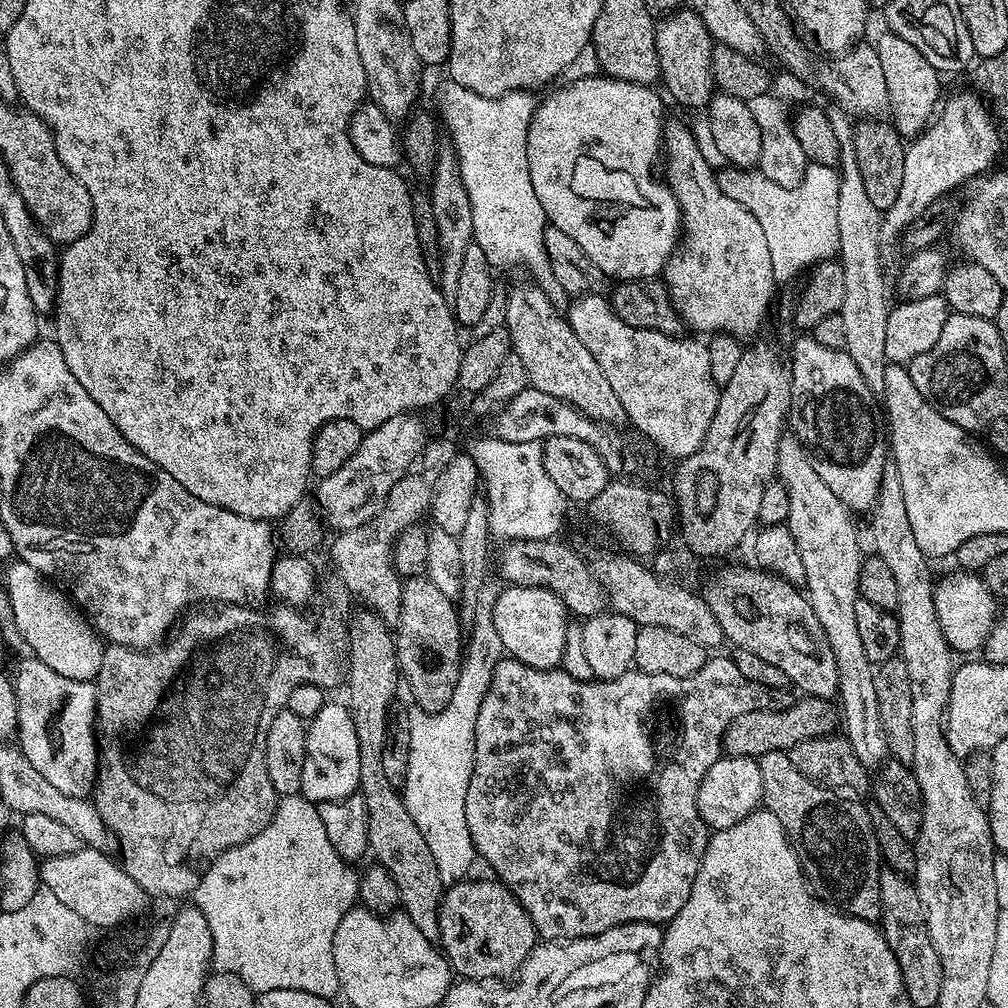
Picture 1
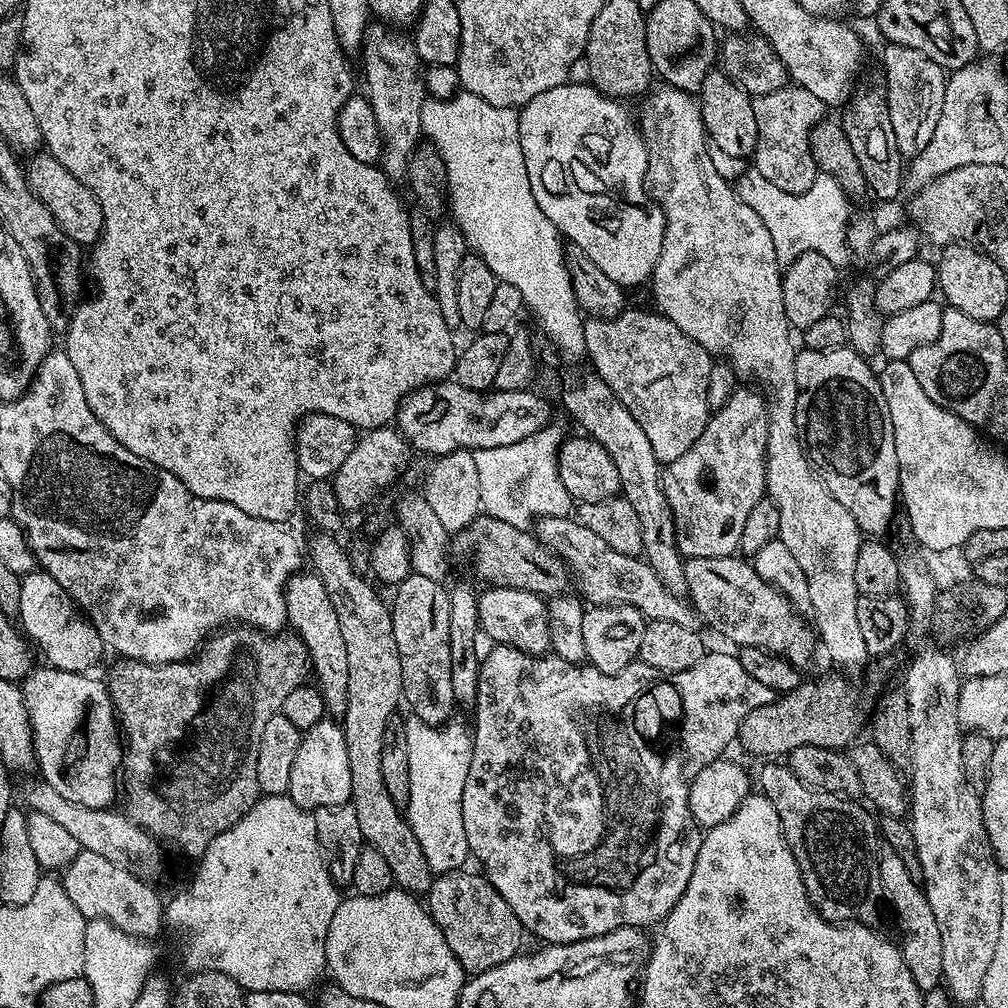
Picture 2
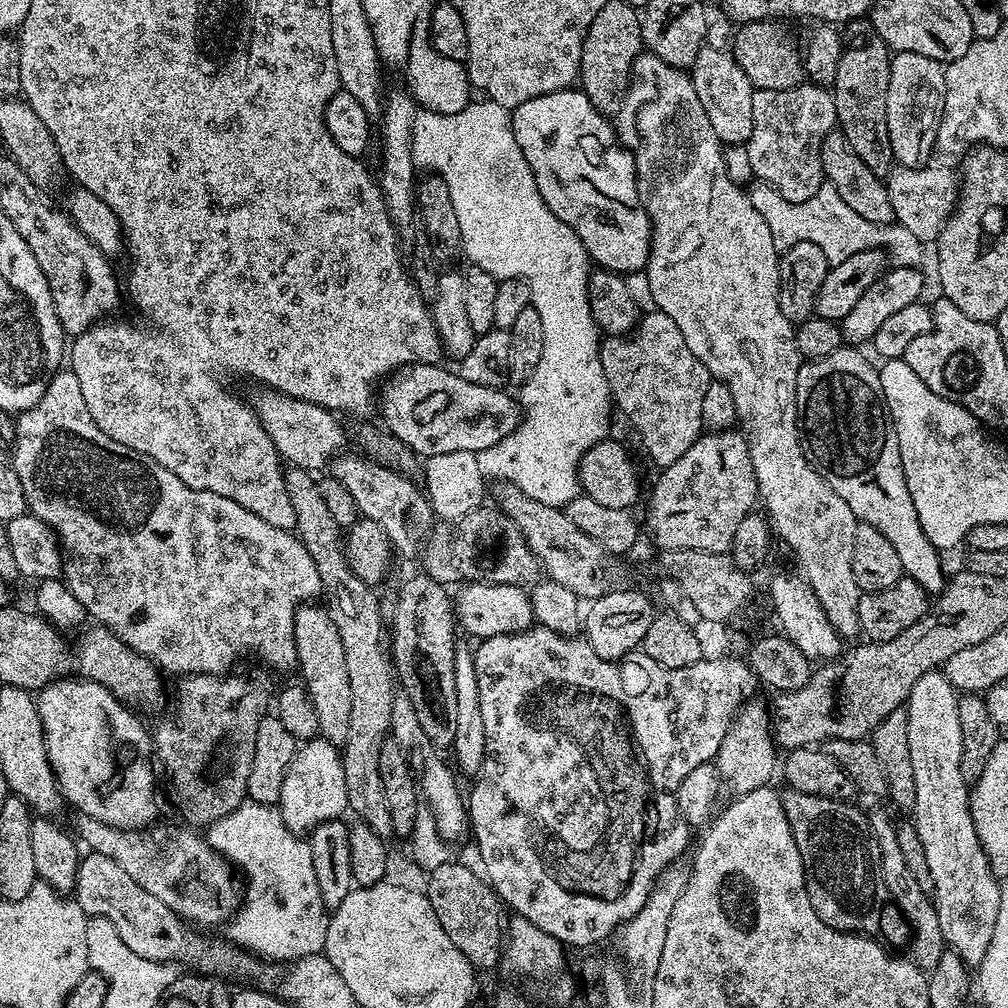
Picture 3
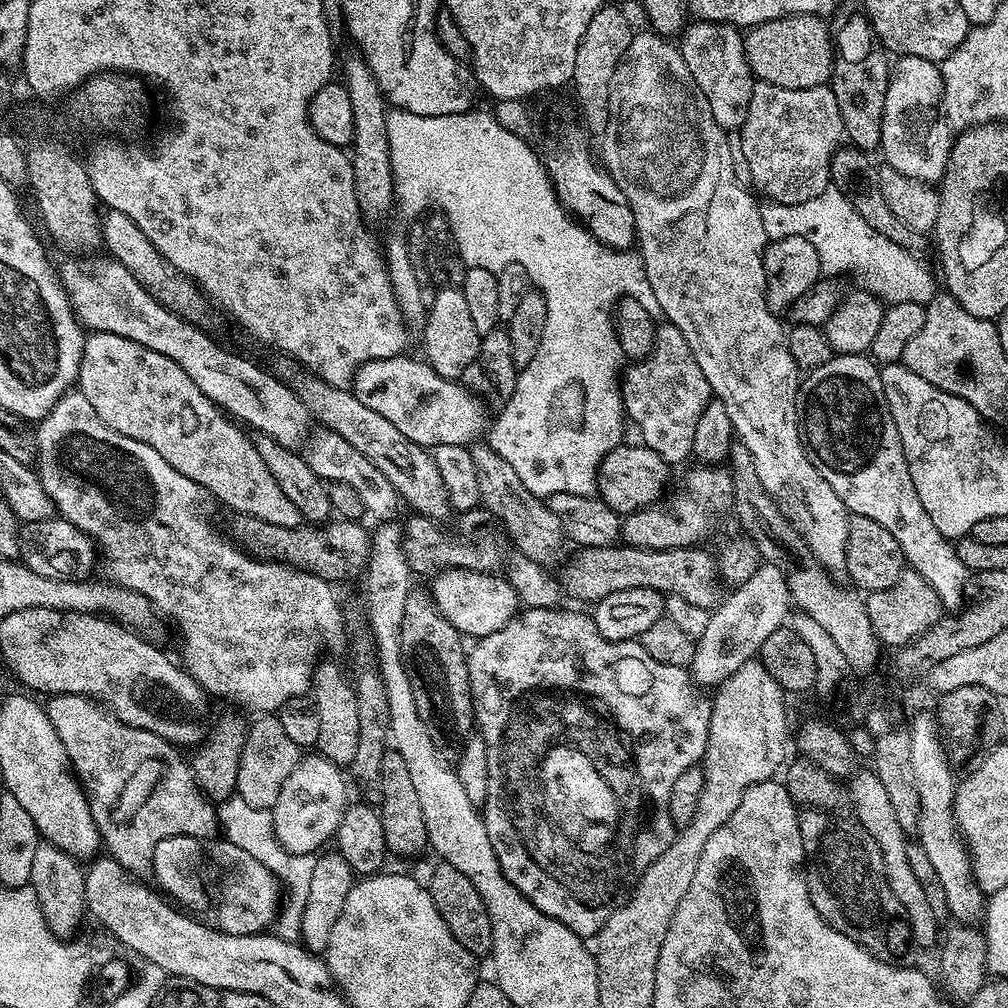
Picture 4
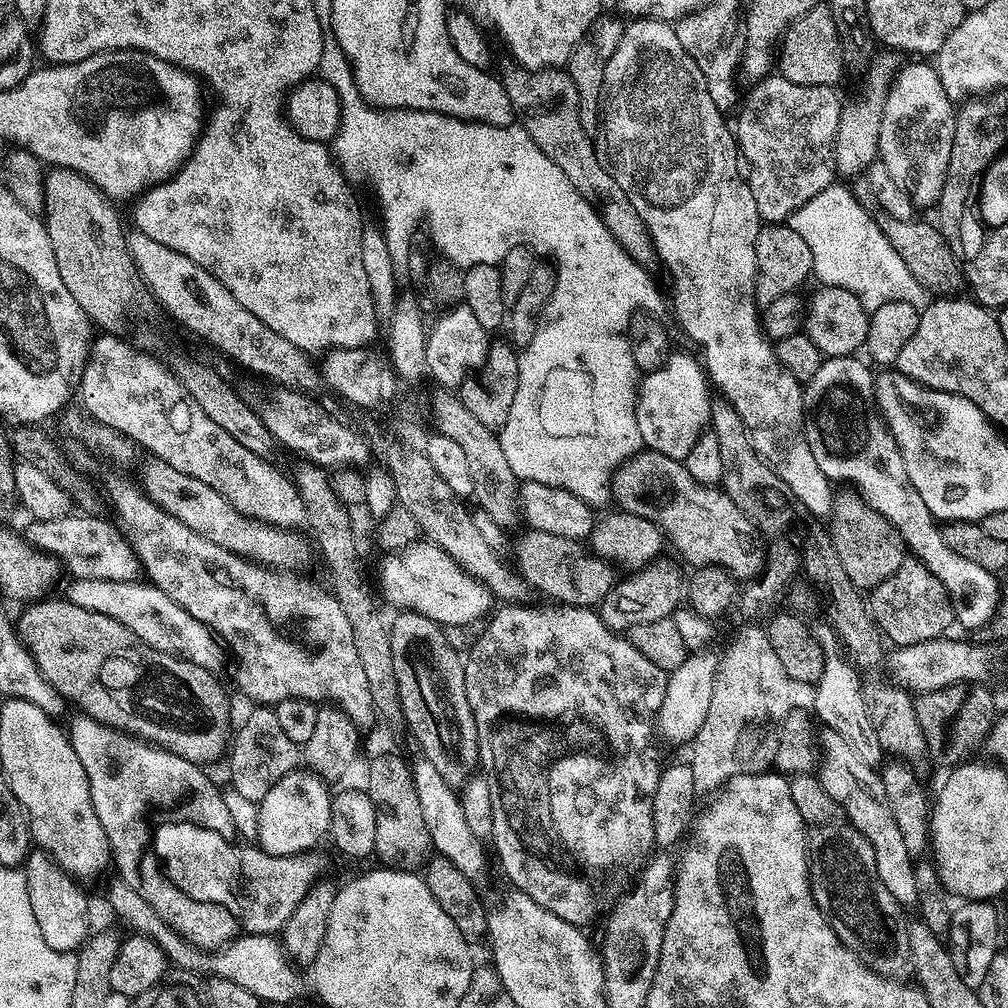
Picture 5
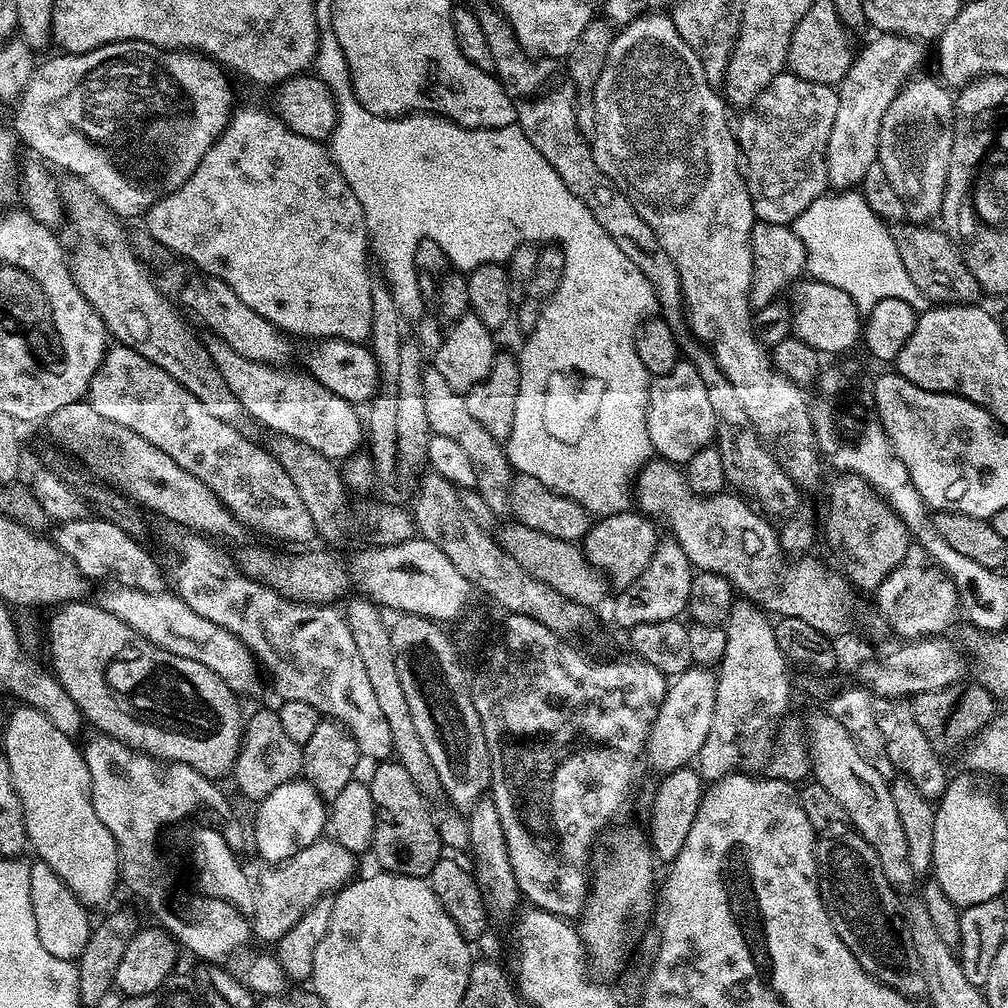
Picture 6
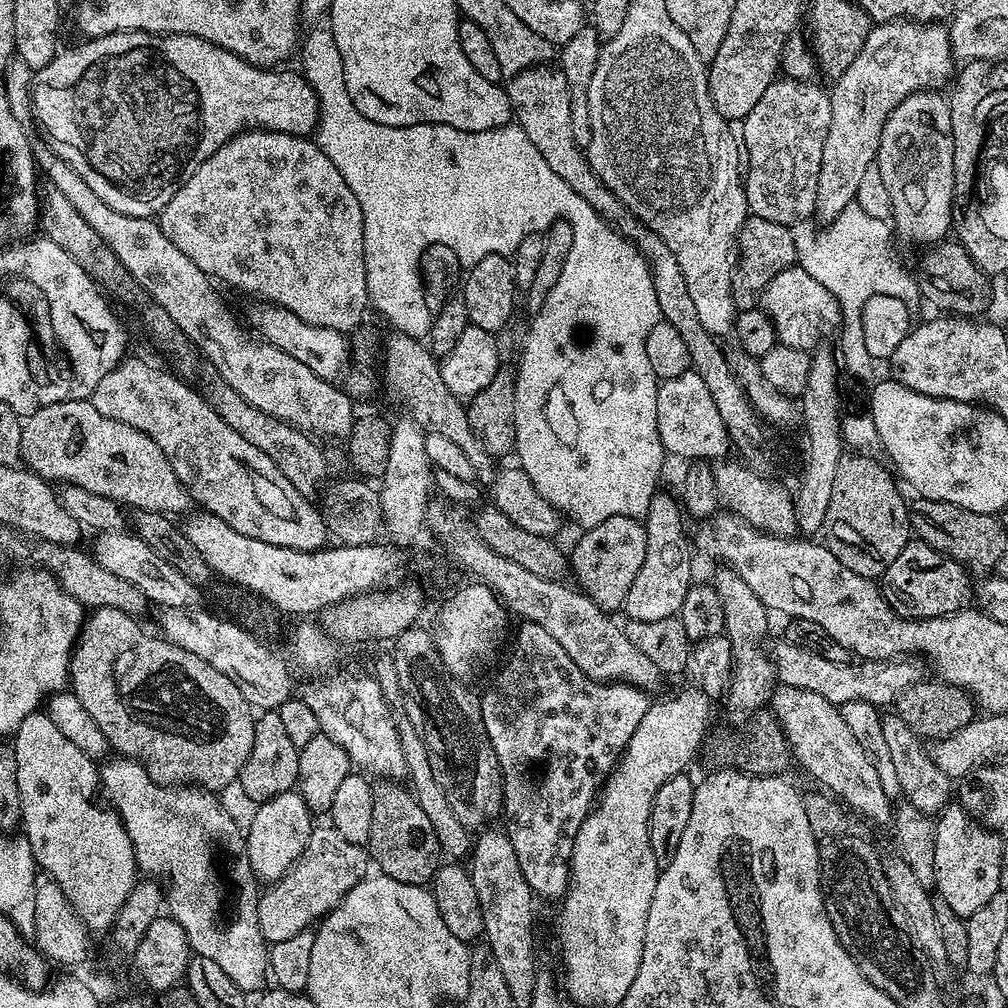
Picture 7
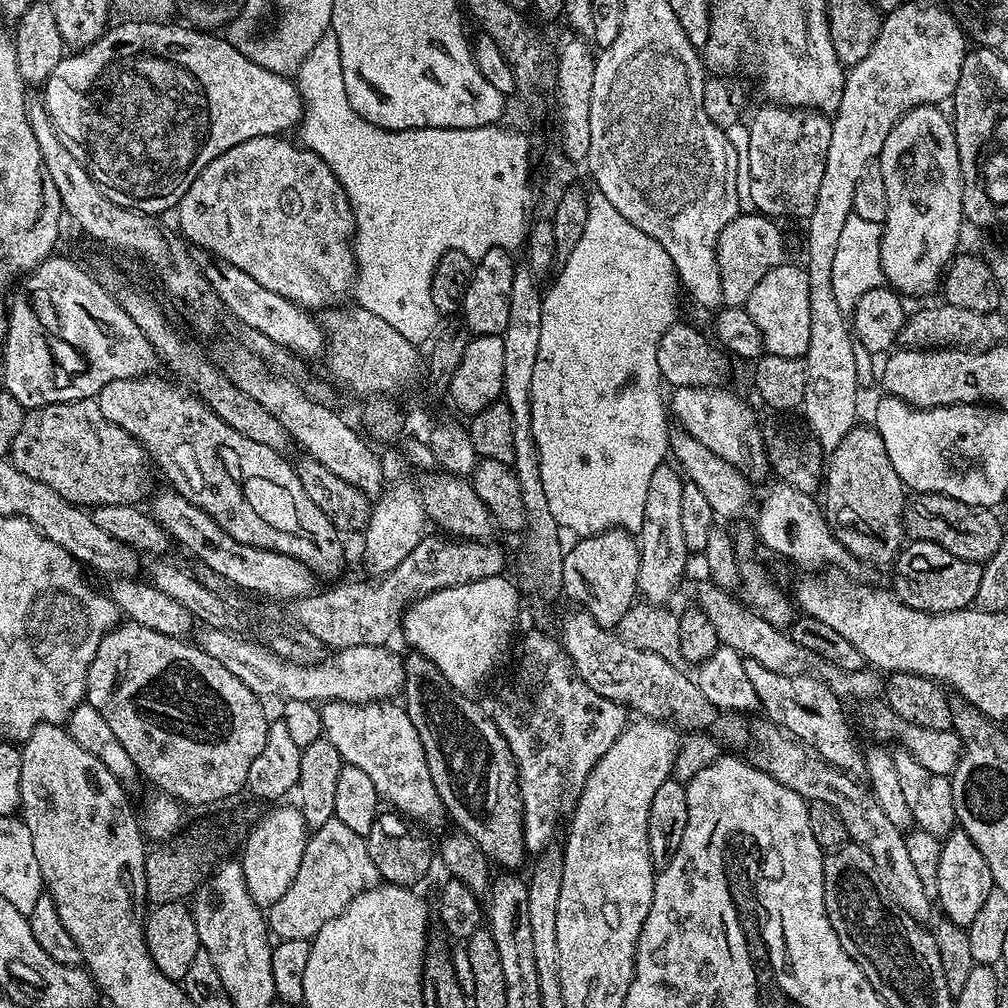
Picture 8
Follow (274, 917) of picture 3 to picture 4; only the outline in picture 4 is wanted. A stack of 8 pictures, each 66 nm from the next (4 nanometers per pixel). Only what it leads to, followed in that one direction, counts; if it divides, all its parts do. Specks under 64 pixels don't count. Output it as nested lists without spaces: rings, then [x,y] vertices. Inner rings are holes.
[[[233,794],[228,799],[219,801],[218,813],[223,839],[228,840],[234,846],[242,846],[242,850],[246,850],[246,854],[250,854],[250,858],[258,858],[258,862],[262,862],[262,866],[275,872],[277,881],[286,893],[286,899],[274,920],[275,935],[280,936],[283,940],[299,941],[303,910],[306,906],[306,894],[310,894],[313,857],[311,855],[296,856],[280,845],[274,834],[272,813],[269,809],[250,806],[250,802]]]

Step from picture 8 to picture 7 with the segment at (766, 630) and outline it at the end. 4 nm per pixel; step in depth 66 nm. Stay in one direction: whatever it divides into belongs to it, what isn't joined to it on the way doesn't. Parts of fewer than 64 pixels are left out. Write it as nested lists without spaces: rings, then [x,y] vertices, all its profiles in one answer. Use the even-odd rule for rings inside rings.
[[[781,638],[773,648],[770,648],[770,659],[776,670],[776,679],[785,688],[814,690],[814,694],[822,694],[826,702],[837,706],[850,702],[866,702],[877,706],[895,705],[896,700],[906,689],[920,683],[926,676],[925,665],[916,658],[860,660],[855,662],[856,664],[843,664],[840,660],[831,660],[820,652],[812,651],[816,650]]]

